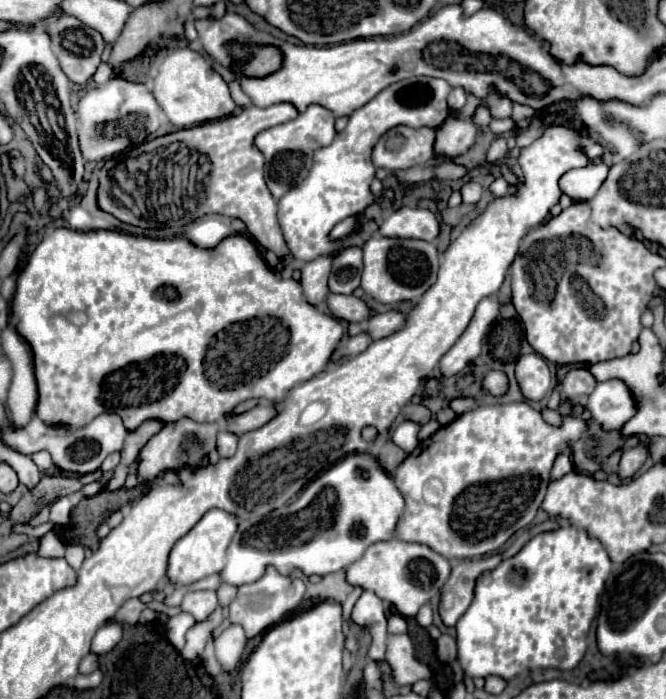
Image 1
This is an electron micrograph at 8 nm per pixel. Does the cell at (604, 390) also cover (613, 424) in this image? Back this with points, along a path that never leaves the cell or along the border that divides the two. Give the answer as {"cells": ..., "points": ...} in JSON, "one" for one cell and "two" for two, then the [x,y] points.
{"cells":"one","points":[[596,410]]}

